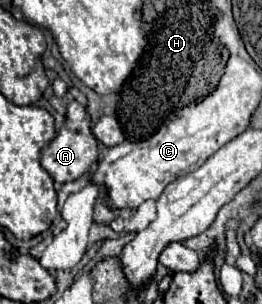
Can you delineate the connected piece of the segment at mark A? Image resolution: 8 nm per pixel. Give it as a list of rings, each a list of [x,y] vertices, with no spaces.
[[[71,101],[67,105],[67,115],[65,115],[63,127],[55,133],[55,137],[41,151],[41,165],[53,177],[53,181],[67,183],[67,181],[73,181],[73,179],[79,179],[81,175],[85,175],[89,171],[91,163],[97,161],[97,155],[99,155],[99,147],[97,147],[97,139],[93,137],[93,131],[91,131],[91,117],[83,105],[79,105],[77,101]]]

